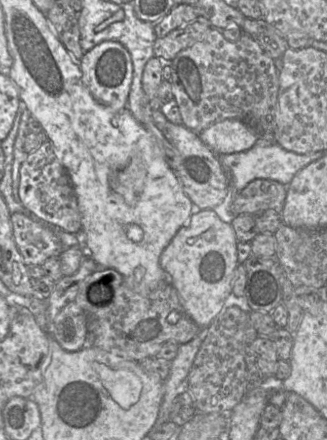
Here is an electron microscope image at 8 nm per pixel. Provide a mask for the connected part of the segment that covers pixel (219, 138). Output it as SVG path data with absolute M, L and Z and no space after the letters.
M227 119L199 133L200 140L215 154L233 154L251 149L258 142L256 132L242 121Z

